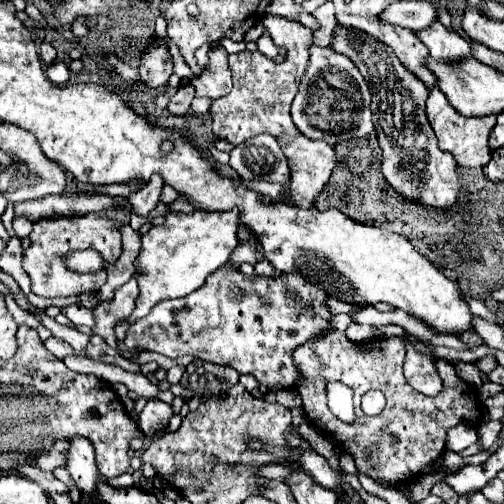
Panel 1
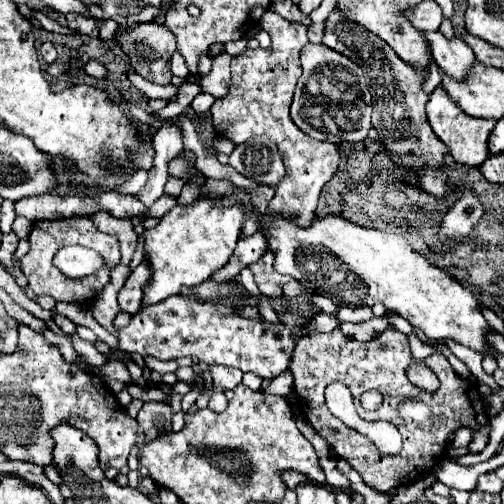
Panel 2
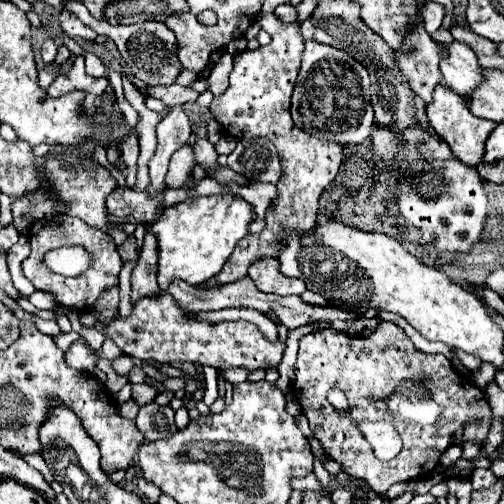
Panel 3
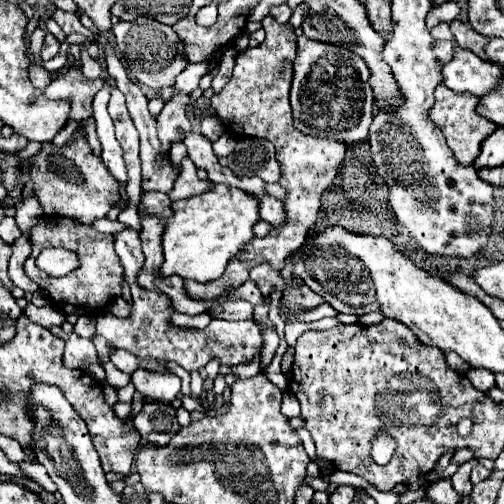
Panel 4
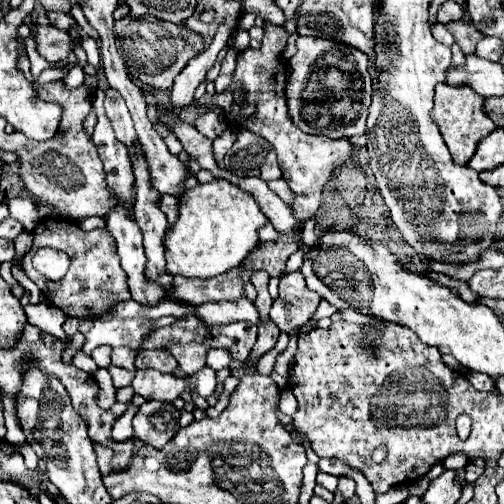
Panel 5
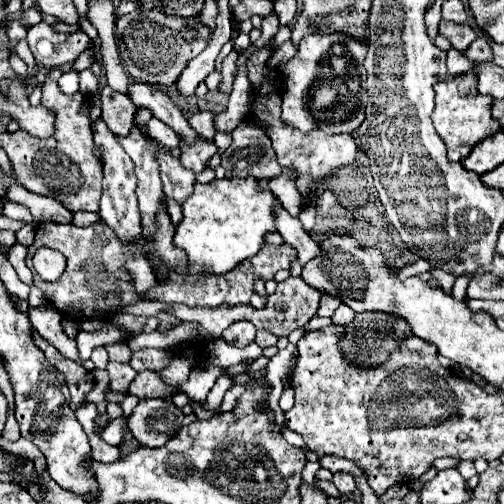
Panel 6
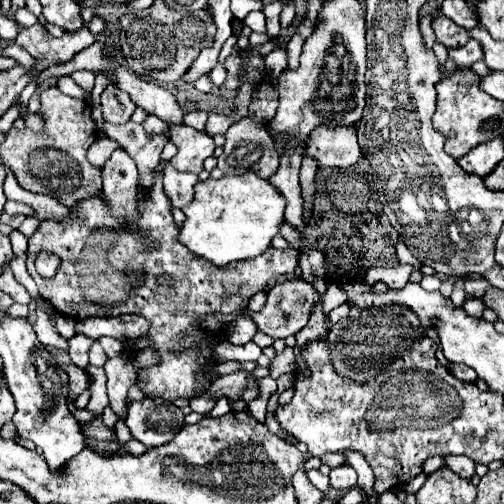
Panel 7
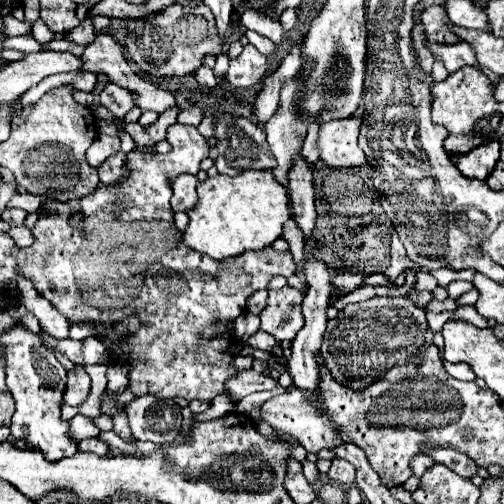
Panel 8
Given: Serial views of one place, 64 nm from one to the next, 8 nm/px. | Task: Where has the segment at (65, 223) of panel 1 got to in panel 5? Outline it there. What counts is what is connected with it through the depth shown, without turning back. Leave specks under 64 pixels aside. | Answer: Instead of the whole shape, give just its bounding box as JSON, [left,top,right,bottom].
[22,218,130,318]

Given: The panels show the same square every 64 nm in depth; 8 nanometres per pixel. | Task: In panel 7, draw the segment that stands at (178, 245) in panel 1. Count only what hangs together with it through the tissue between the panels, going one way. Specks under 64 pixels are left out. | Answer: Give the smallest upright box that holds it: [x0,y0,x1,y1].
[178,172,284,268]

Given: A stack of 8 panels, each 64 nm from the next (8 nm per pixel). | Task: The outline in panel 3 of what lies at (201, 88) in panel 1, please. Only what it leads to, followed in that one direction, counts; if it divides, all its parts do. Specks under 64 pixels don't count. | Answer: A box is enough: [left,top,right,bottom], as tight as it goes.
[208,52,232,96]

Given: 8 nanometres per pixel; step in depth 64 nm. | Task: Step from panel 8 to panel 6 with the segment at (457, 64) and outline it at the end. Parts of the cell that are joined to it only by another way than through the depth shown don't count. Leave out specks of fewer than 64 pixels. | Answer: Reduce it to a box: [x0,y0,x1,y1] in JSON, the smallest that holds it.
[464,36,492,62]

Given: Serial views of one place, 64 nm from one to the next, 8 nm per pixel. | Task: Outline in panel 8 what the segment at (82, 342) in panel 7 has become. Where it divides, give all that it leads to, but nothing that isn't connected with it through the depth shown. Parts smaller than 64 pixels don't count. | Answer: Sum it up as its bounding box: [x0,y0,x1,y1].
[44,336,86,366]

